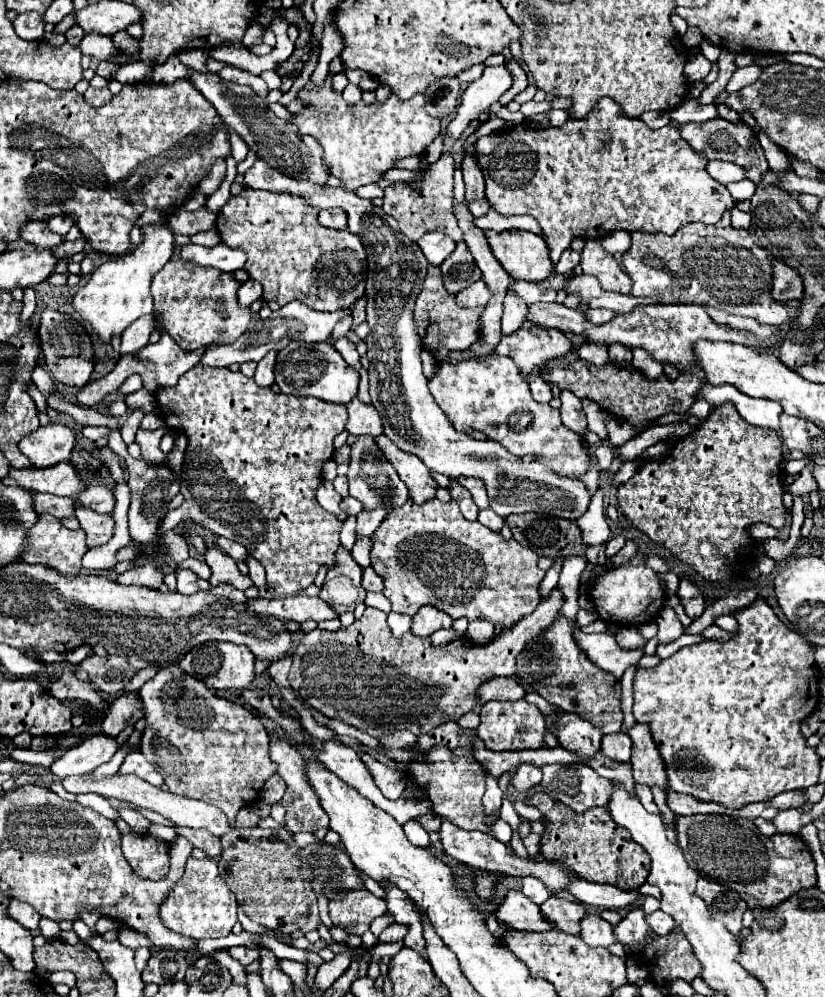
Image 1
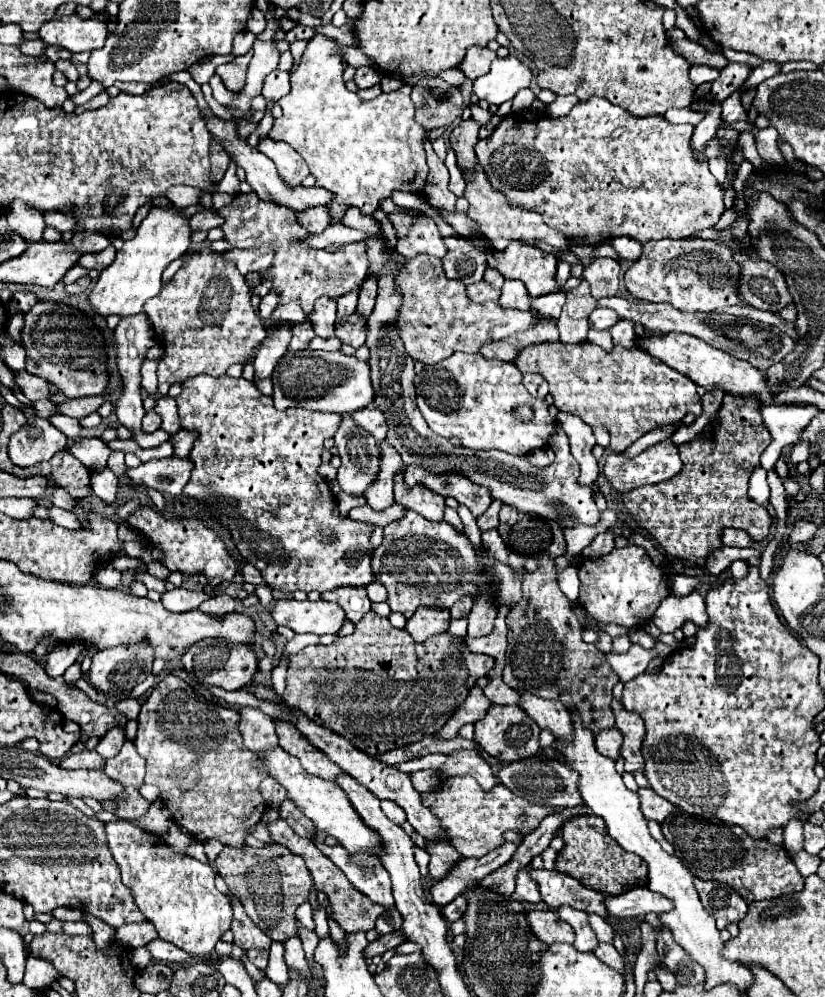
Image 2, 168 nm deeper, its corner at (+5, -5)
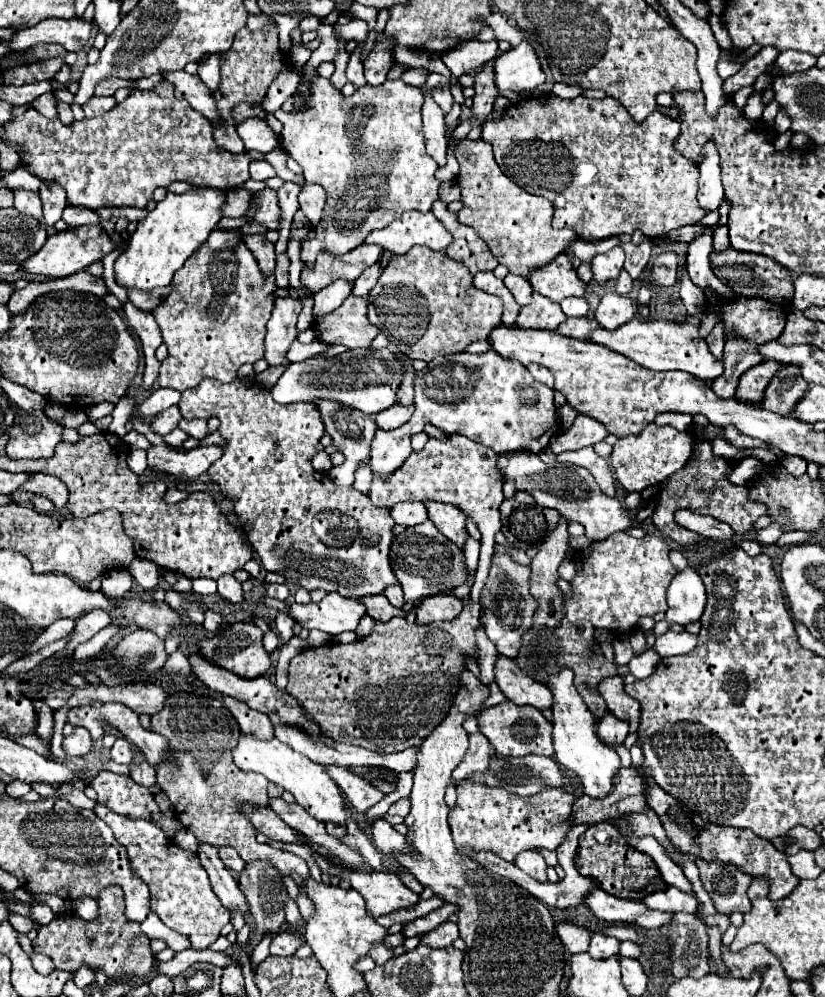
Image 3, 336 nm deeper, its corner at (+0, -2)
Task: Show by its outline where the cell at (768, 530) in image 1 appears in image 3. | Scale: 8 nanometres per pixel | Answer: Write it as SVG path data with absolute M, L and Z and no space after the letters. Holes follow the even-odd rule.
M680 510L676 514L676 518L678 518L680 526L696 530L698 534L702 534L706 538L714 538L720 542L732 542L732 538L734 538L734 530L726 522L716 520L712 516L700 516L700 514L690 514L690 512Z

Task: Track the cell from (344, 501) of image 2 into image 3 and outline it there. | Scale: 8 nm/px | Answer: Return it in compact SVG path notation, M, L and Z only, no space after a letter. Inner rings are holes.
M361 464L356 471L353 487L359 492L368 495L369 487L372 483L372 478L373 474L370 468L370 464Z

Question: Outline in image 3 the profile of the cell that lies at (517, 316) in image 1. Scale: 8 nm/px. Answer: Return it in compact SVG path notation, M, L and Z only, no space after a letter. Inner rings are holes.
M508 274L504 278L504 284L506 288L512 292L514 300L520 304L520 306L528 306L530 300L532 300L532 286L526 278L522 276L516 276L516 274Z

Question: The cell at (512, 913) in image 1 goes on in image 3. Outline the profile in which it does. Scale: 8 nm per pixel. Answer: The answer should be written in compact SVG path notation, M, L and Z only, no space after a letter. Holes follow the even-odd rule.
M558 922L556 932L568 952L586 952L588 950L590 932L584 926L578 926L574 922Z

